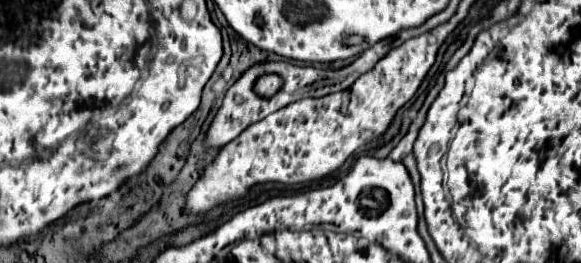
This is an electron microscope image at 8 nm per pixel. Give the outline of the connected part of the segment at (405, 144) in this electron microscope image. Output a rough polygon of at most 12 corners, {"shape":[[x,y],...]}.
{"shape":[[423,117],[413,119],[407,135],[391,151],[407,167],[409,175],[419,177],[413,143],[423,125]]}

